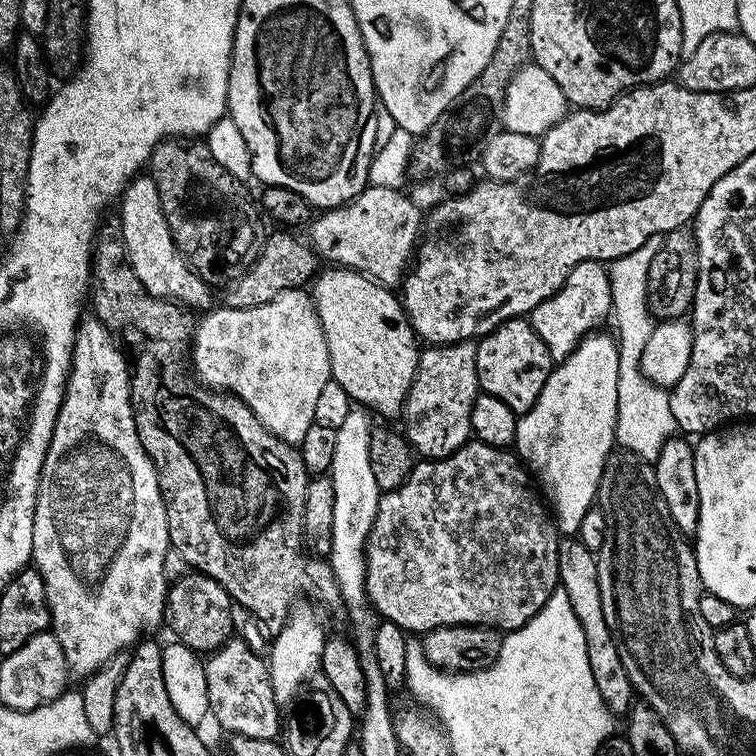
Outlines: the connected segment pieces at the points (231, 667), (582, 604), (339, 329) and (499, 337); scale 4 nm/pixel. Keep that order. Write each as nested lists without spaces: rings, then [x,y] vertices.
[[[238,638],[228,639],[204,660],[210,716],[228,734],[263,740],[273,739],[277,735],[275,732],[280,728],[280,708],[271,688],[268,667],[263,655],[255,656],[248,649],[247,642]]]
[[[578,538],[561,539],[558,546],[558,574],[559,587],[566,590],[566,598],[570,598],[570,606],[574,606],[574,618],[578,618],[586,638],[586,658],[590,658],[594,686],[598,686],[598,694],[602,694],[609,712],[627,713],[634,703],[634,689],[626,674],[626,666],[622,666],[622,658],[618,658],[618,646],[610,634],[610,626],[606,626],[606,614],[602,614],[602,590],[598,590],[595,555],[589,548],[582,546]]]
[[[328,266],[325,269],[311,285],[311,303],[322,322],[330,366],[336,375],[334,381],[357,405],[373,413],[399,417],[405,411],[405,400],[415,380],[422,351],[412,323],[404,313],[401,297],[397,293],[395,296],[391,287],[352,268]]]
[[[524,318],[502,322],[490,334],[479,337],[475,350],[479,391],[502,398],[502,402],[517,414],[528,412],[542,394],[542,388],[554,369],[550,350],[546,350],[546,342],[538,338],[531,323]]]

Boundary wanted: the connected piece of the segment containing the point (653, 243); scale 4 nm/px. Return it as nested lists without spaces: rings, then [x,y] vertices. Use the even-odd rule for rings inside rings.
[[[651,236],[640,241],[638,250],[630,250],[622,258],[611,261],[608,277],[612,280],[612,312],[616,316],[616,341],[619,352],[618,368],[620,372],[626,370],[639,371],[642,350],[646,346],[646,338],[650,338],[654,327],[654,317],[648,308],[646,297],[648,294],[648,271],[650,262],[654,262],[654,254],[662,246],[664,236]]]

